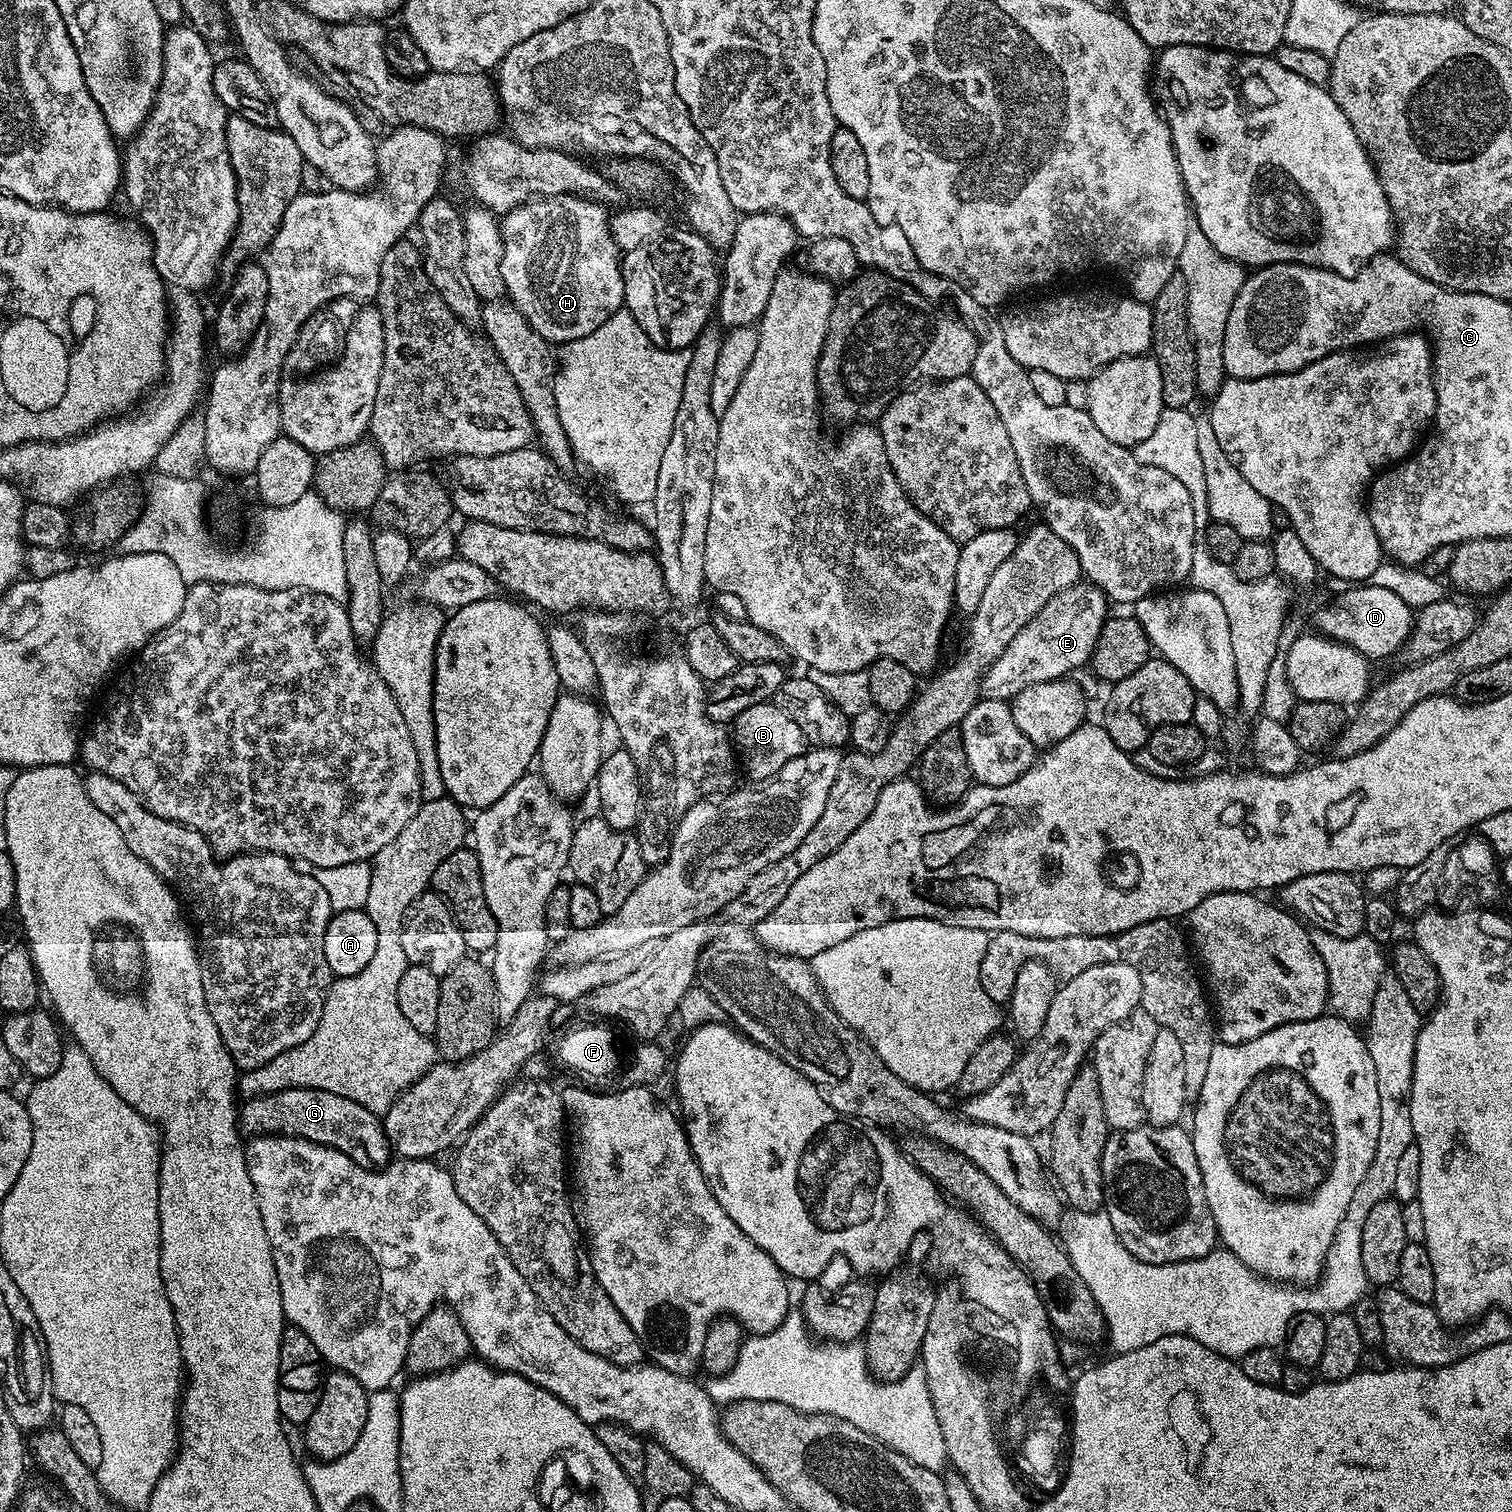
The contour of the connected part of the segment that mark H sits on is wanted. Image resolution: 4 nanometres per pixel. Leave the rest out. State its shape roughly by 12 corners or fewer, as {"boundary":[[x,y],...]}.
{"boundary":[[610,212],[503,213],[507,299],[556,346],[624,303]]}

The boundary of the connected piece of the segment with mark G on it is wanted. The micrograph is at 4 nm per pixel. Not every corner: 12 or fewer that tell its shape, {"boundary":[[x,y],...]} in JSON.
{"boundary":[[330,1090],[243,1101],[241,1133],[283,1134],[387,1168],[381,1117]]}

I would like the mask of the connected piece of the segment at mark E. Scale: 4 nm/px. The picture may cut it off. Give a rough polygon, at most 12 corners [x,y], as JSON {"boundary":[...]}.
{"boundary":[[1090,582],[1060,591],[984,672],[985,700],[1091,661],[1108,619]]}

